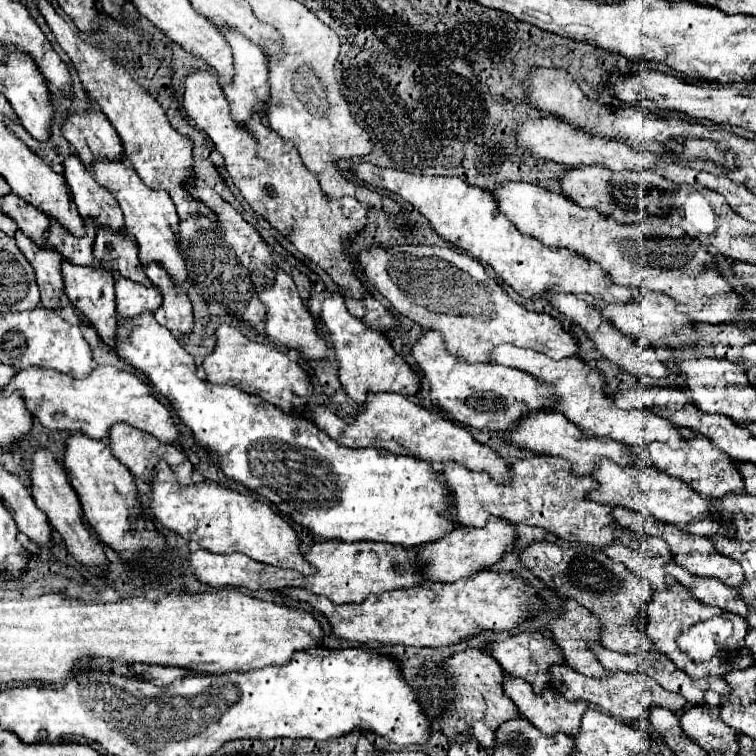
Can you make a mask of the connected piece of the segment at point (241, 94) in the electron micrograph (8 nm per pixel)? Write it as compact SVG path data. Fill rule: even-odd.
M221 31L221 33L223 33L223 37L227 37L227 43L231 45L233 59L235 59L235 81L229 87L223 87L223 93L231 107L231 119L239 127L245 127L255 113L261 115L267 109L267 99L269 99L267 57L255 43L245 39L241 33L235 33L235 31Z

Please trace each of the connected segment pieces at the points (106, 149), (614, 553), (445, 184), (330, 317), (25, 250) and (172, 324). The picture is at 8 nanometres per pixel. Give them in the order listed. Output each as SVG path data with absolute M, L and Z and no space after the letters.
M91 109L85 115L69 117L63 123L63 135L87 169L91 169L91 163L95 161L121 161L123 157L119 135L97 109Z
M645 537L641 545L635 549L627 549L623 545L605 547L603 553L607 553L607 557L611 557L613 561L623 563L639 577L649 579L653 589L667 587L665 563L671 563L671 553L669 553L669 545L659 537Z
M357 163L355 175L379 189L387 189L407 203L411 203L421 215L425 215L431 227L453 245L467 251L471 257L493 267L497 277L511 285L521 297L537 299L545 293L587 293L593 299L605 303L631 301L631 289L615 285L593 261L571 253L569 249L545 247L531 235L521 235L519 229L499 213L497 199L481 187L467 185L459 177L427 177L413 175L395 169L381 169L373 163Z
M329 291L313 293L309 299L309 311L317 317L317 323L329 335L339 361L341 385L357 405L363 405L367 401L367 393L371 391L373 393L393 391L401 395L415 395L421 389L419 375L403 361L401 355L393 351L385 335L379 335L377 331L369 329L363 321L359 321L347 311L341 293L329 293Z
M19 231L15 235L15 241L25 259L35 269L37 285L41 289L41 305L49 311L61 309L61 295L65 293L65 285L61 275L63 259L59 257L59 253L53 253L51 247L35 249L35 245L31 245L31 241L27 241L27 237L23 237L23 233Z
M143 265L143 269L163 295L163 305L157 309L155 321L175 335L189 335L193 331L193 311L187 293L175 289L175 283L167 279L167 271L163 267Z

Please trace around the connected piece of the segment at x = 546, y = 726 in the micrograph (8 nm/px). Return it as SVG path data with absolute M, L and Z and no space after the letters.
M507 677L505 685L503 685L507 697L513 699L513 703L517 705L517 709L521 711L523 717L527 717L539 731L543 733L565 733L569 737L575 737L581 729L581 717L585 715L589 703L587 701L567 701L559 691L555 689L545 689L543 695L535 695L531 685L525 681L525 679L513 679L513 677Z

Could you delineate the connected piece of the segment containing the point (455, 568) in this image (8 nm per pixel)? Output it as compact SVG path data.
M491 517L487 521L485 527L475 529L475 527L455 527L451 533L447 533L443 539L435 541L435 543L427 543L423 547L417 547L419 557L423 559L421 571L429 581L459 581L459 579L467 579L487 567L491 567L493 563L497 563L503 555L511 553L515 545L515 525L505 521L505 519L497 519Z

